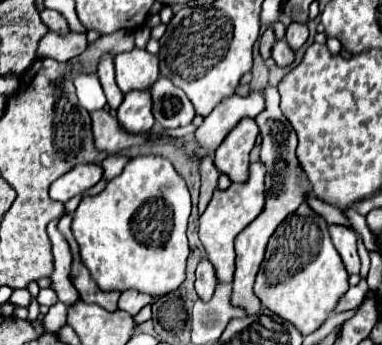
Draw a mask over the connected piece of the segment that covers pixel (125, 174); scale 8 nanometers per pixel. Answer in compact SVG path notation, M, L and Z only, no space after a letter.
M137 156L127 162L117 178L107 182L101 194L81 200L73 218L73 236L81 248L83 264L101 290L135 288L159 298L177 290L185 280L189 214L187 184L169 160Z

